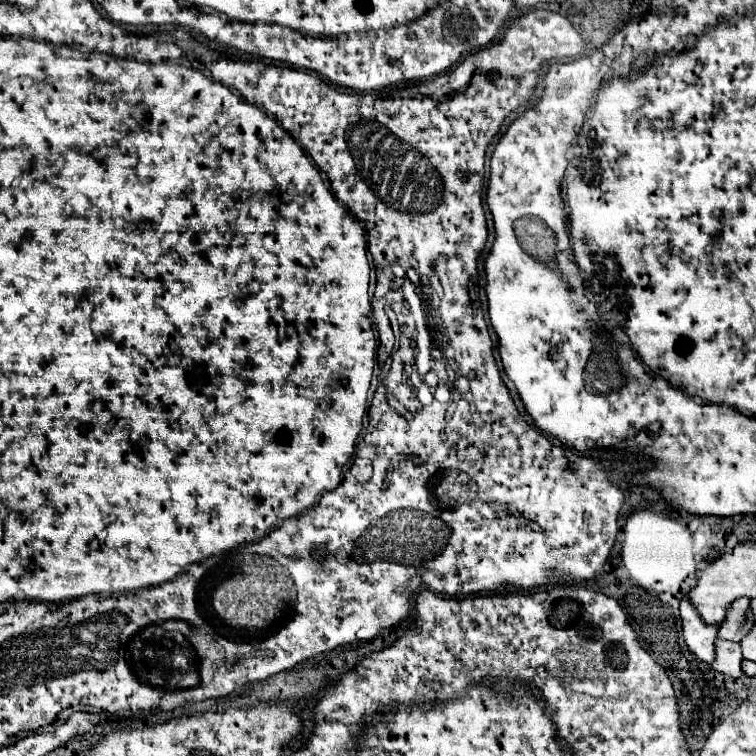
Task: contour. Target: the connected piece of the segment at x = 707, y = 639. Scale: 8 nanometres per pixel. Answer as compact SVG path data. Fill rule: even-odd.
M690 598L680 602L682 610L682 634L688 648L704 662L714 662L714 640L718 638L718 626L710 626L698 616L696 608L690 604Z

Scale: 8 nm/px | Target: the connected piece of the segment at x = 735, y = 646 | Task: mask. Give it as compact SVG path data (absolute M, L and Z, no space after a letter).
M716 640L716 662L712 664L712 668L720 674L726 674L730 678L740 678L742 672L742 648L738 642L730 642L730 640Z

